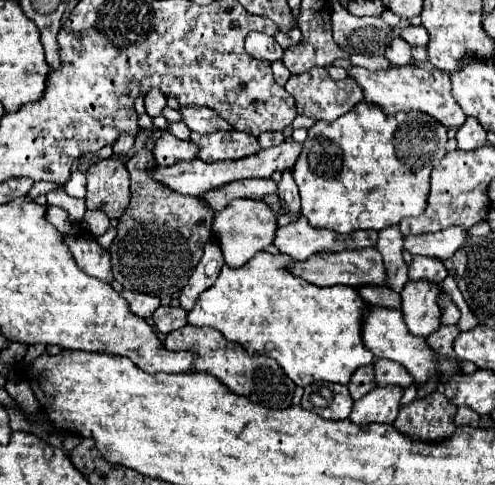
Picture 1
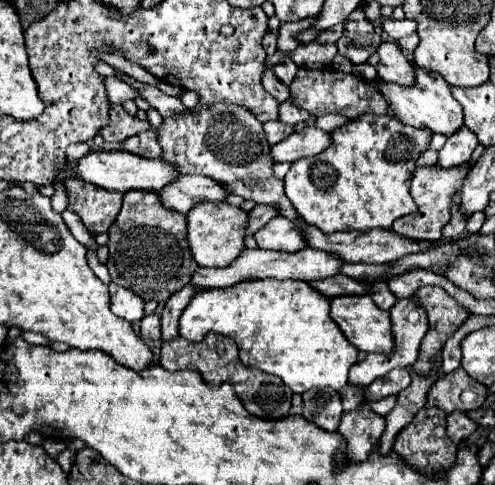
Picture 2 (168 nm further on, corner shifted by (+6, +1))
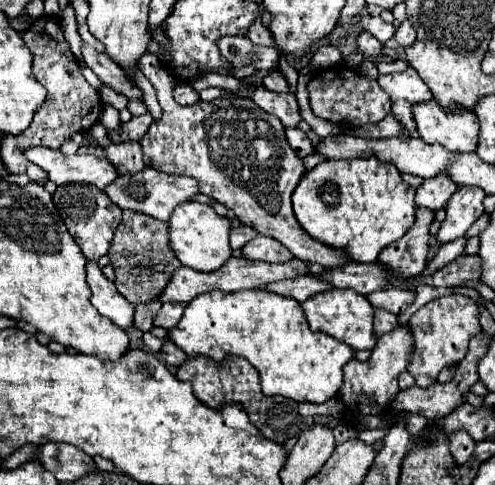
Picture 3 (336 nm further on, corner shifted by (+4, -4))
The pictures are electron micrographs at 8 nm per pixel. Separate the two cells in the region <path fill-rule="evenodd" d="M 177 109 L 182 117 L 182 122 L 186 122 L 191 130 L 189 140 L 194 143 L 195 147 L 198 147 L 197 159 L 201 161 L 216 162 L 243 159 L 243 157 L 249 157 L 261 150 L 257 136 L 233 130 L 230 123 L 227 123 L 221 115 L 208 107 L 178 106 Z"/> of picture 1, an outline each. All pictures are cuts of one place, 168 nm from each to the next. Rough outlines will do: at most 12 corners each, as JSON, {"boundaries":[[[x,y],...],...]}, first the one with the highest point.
{"boundaries":[[[178,106],[190,130],[198,134],[233,130],[208,107]],[[191,131],[197,159],[243,159],[261,150],[244,131]]]}

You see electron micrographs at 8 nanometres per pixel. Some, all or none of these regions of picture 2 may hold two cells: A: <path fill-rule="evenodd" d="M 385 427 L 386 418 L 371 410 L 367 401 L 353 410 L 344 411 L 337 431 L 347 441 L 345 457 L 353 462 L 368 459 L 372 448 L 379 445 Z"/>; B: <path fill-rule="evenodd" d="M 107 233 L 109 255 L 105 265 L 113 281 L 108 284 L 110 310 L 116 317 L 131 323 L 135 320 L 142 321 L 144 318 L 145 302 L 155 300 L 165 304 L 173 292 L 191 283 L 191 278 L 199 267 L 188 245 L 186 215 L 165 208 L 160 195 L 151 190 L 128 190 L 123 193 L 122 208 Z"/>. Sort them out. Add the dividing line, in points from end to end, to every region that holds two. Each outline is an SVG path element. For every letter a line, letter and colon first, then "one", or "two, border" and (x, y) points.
A: one
B: two, border (113, 282), (130, 289), (145, 301)

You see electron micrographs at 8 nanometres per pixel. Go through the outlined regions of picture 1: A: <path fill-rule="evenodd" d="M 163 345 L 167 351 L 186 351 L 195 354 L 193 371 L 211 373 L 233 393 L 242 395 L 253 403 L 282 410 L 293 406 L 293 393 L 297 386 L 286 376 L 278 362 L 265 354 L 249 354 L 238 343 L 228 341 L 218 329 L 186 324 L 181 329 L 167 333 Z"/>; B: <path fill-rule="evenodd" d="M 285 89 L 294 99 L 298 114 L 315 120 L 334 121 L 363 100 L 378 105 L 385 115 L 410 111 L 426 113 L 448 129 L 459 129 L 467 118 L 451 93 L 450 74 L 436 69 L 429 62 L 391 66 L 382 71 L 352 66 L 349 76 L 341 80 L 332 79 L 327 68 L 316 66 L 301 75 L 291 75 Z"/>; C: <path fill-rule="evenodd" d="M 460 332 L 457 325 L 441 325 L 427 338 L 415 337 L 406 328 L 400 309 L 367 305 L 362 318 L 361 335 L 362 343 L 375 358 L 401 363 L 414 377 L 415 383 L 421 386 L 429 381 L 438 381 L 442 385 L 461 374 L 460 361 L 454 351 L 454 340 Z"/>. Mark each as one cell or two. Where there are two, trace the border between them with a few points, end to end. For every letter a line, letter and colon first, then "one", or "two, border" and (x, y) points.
A: one
B: two, border (349, 76), (362, 89), (365, 99)
C: two, border (426, 338), (426, 343), (443, 357), (456, 360)

